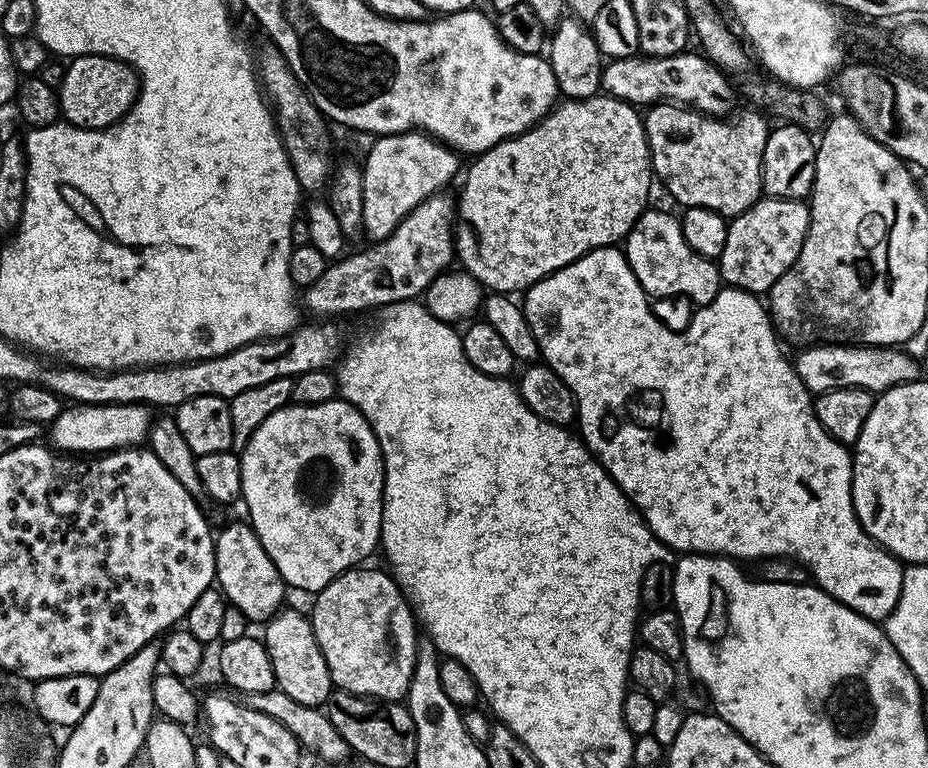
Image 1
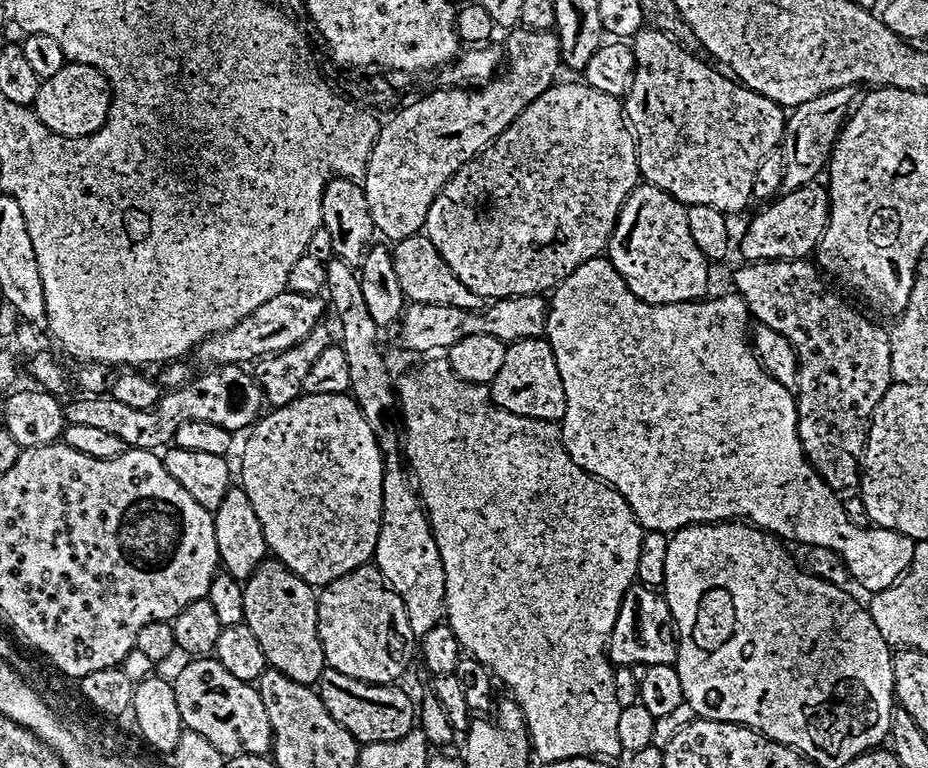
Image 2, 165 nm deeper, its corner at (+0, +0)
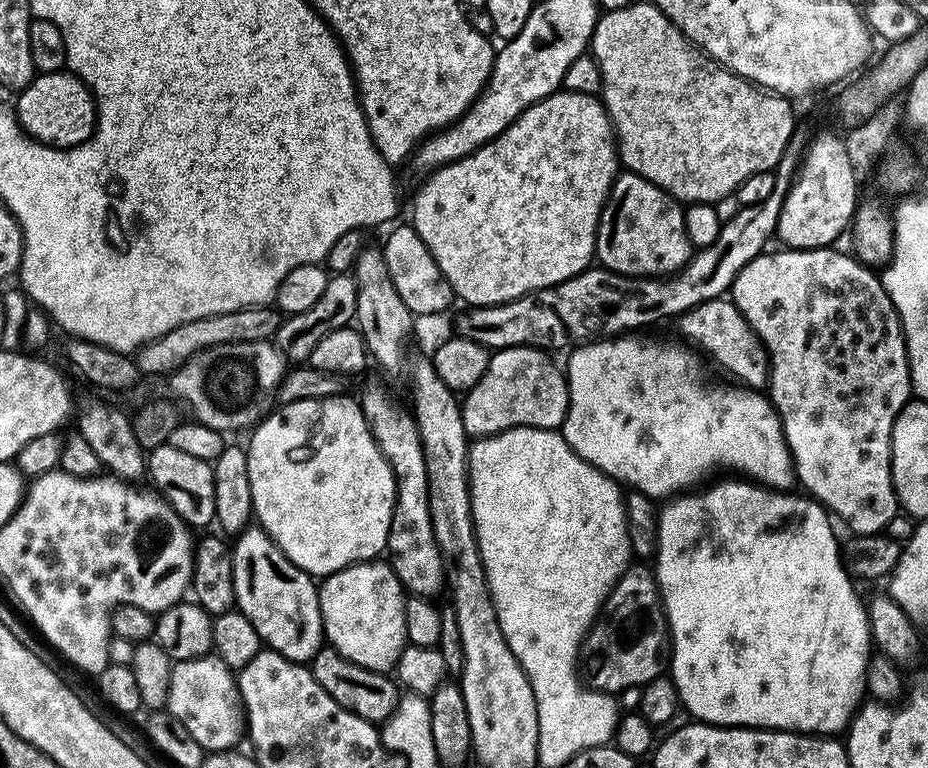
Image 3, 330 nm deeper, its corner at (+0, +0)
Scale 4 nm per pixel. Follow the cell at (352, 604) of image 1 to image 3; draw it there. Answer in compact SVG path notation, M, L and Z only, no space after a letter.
M365 562L352 564L323 577L319 585L320 617L324 623L324 639L346 657L363 668L391 673L406 646L406 593L391 563Z

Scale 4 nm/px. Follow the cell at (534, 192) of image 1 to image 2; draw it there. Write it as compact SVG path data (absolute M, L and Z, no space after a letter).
M556 82L551 88L538 95L534 101L514 118L514 122L492 143L484 147L476 159L463 164L455 174L442 186L442 190L434 198L434 202L428 211L428 223L426 234L430 242L438 250L438 254L454 270L463 284L474 294L481 298L503 300L510 296L534 296L547 293L556 287L561 280L566 279L574 269L582 266L582 262L593 260L607 249L608 239L616 225L618 214L626 202L626 198L641 183L640 167L638 166L638 154L636 153L636 137L624 115L621 101L610 94L602 94L602 90L594 90L589 84L577 82L577 84L561 84Z

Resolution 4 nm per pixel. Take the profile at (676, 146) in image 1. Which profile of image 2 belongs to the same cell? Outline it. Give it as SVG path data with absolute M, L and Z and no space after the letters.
M641 28L630 47L636 59L636 70L632 74L628 95L623 97L622 107L636 137L641 177L647 183L666 190L666 194L685 206L714 206L714 210L725 214L742 211L752 200L754 174L758 174L762 158L777 151L783 141L785 109L770 98L745 88L707 59L699 60L678 41L671 40L656 28Z

